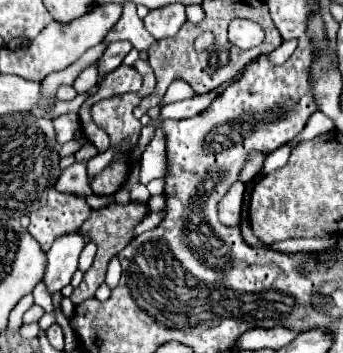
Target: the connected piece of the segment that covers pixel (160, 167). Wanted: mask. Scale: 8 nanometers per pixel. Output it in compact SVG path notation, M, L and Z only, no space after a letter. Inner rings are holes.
M157 128L153 140L147 144L145 152L141 154L139 182L147 184L149 180L163 178L167 170L168 161L166 156L165 135L161 128Z

